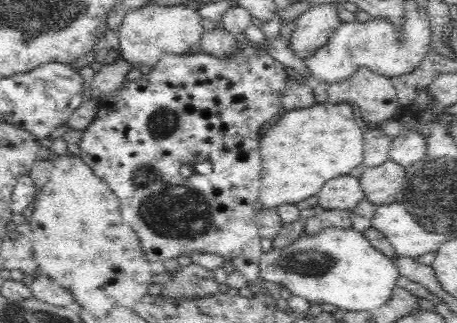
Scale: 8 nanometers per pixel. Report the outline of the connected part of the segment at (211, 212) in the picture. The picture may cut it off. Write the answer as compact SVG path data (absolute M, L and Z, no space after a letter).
M244 35L238 36L238 44L240 49L234 55L224 59L202 51L196 54L163 55L150 73L142 74L140 78L133 81L126 80L118 91L98 99L98 113L88 128L83 131L82 139L78 144L81 150L79 157L94 171L94 174L108 184L114 195L118 196L123 219L138 235L142 253L146 255L149 262L163 262L166 259L176 259L182 255L191 256L194 253L217 253L226 261L232 261L235 271L243 273L248 283L263 286L267 283L260 276L260 255L263 253L260 246L261 236L254 219L261 190L262 135L260 130L265 123L270 123L274 115L282 112L282 93L292 83L293 78L286 72L286 67L274 60L266 50L260 50L259 44L250 42Z

